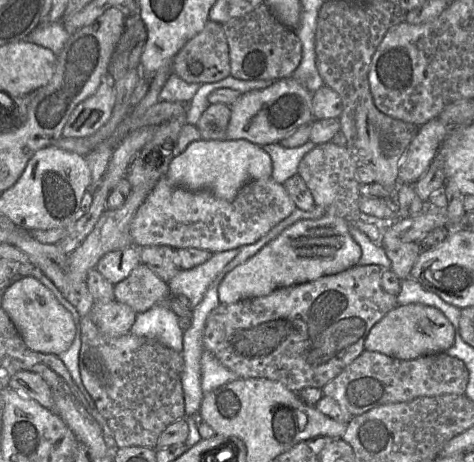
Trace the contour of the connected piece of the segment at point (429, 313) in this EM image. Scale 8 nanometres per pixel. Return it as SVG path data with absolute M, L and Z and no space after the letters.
M408 304L392 309L371 328L364 349L401 360L413 360L446 352L454 344L455 334L453 324L439 309L424 304Z

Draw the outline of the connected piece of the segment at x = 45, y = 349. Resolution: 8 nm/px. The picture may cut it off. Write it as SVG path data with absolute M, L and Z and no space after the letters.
M35 276L22 277L5 290L1 308L10 317L27 347L35 352L59 355L69 349L75 336L72 315Z

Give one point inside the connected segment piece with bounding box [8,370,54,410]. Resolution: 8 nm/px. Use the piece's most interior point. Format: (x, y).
(30, 384)

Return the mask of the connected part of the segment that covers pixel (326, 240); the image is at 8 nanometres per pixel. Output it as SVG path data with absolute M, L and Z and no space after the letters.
M327 214L318 219L297 221L225 276L218 289L220 303L232 304L247 298L265 296L282 287L314 281L356 266L362 249L351 236L349 226L349 222L344 218Z

